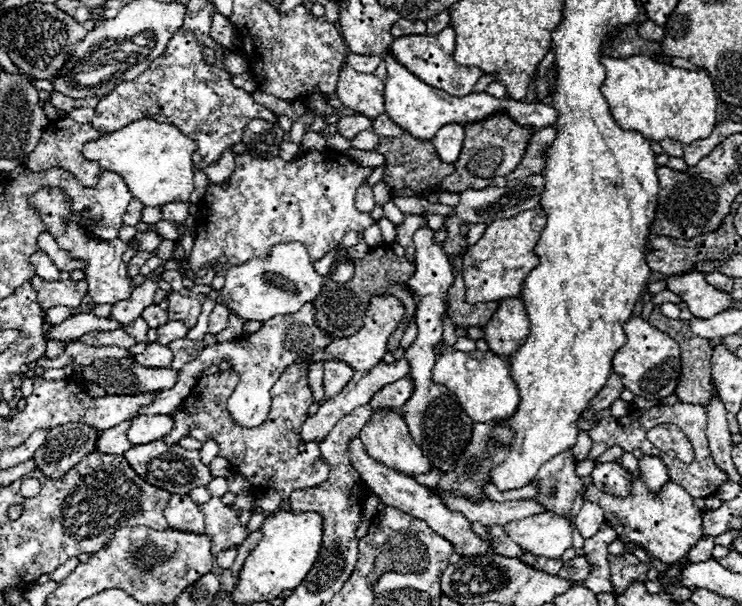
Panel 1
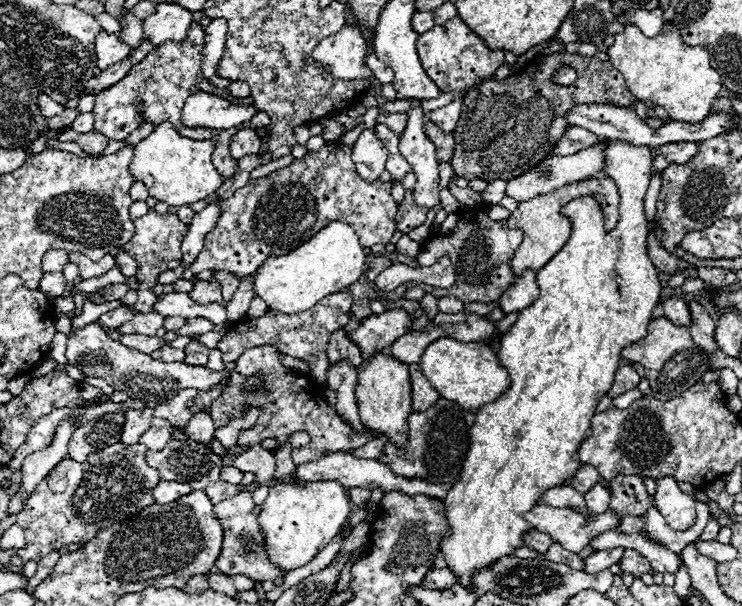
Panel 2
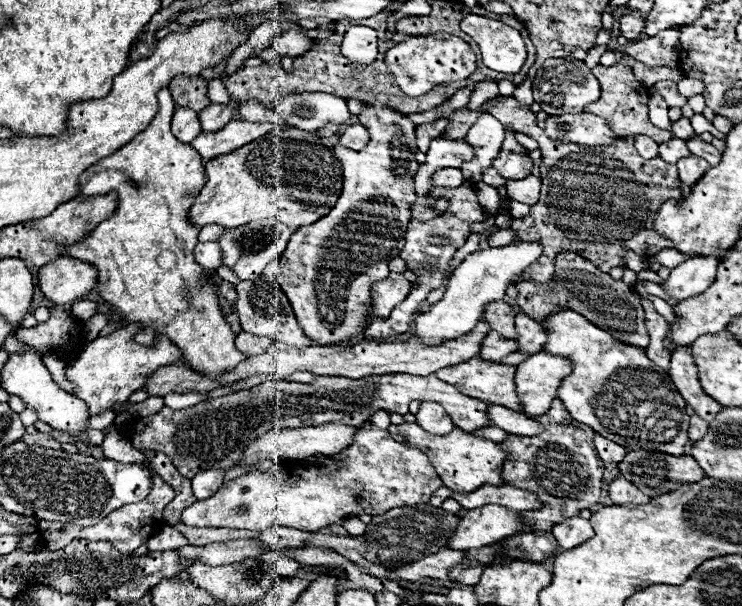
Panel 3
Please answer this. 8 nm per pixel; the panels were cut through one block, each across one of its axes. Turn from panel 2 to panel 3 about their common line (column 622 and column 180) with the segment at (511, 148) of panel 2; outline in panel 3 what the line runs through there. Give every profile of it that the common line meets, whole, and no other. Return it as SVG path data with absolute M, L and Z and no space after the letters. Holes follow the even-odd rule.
M176 78L170 86L170 92L174 96L174 102L184 108L192 108L196 112L204 110L208 106L208 96L204 88L204 78Z

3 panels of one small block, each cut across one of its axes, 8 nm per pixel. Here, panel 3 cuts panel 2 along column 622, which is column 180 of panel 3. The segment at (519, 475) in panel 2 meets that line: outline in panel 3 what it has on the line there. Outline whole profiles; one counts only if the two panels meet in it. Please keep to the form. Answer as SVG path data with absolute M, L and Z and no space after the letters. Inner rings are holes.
M160 90L158 102L160 110L152 126L100 160L98 168L88 168L80 176L80 196L118 192L118 210L80 242L68 246L66 254L92 262L98 268L96 290L112 306L114 314L126 318L128 324L140 322L146 326L136 336L136 342L150 346L154 338L148 338L148 334L168 336L182 350L190 368L200 370L208 378L218 378L236 368L246 356L236 350L230 324L222 316L218 320L194 320L178 294L182 278L210 278L214 282L213 274L196 266L192 258L200 228L188 224L188 210L206 178L200 154L170 132L170 118L176 110L170 90Z

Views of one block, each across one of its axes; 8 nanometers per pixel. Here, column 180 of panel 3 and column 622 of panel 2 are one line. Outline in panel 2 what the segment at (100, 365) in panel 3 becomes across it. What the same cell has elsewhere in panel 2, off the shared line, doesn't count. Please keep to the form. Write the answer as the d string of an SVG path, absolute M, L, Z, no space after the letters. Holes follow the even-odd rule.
M664 316L652 320L648 324L648 338L624 348L622 358L640 362L646 370L650 370L646 372L646 378L650 382L650 394L658 400L670 400L680 396L710 370L710 358L706 358L704 350L694 344L688 326L676 326Z

